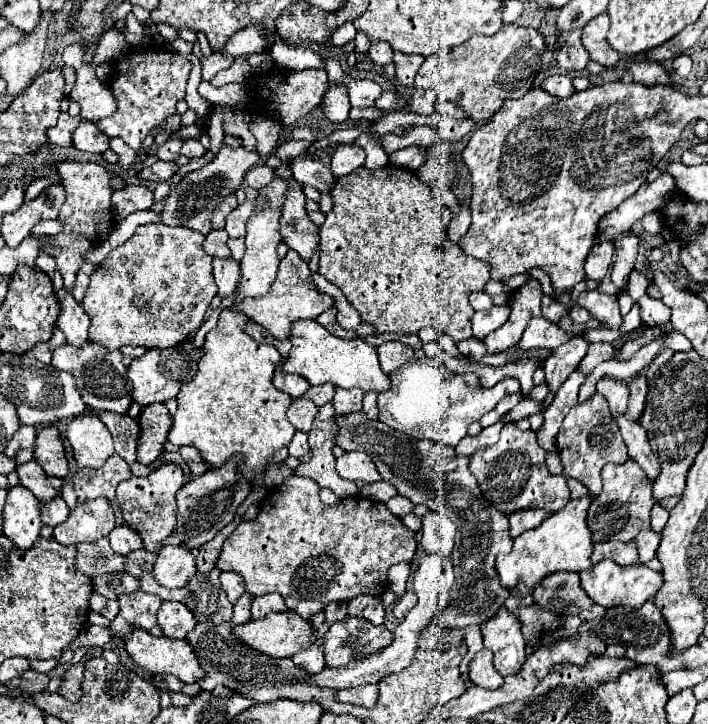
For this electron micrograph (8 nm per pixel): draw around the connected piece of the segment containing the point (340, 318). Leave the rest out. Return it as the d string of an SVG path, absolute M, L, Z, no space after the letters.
M345 297L341 299L335 299L337 303L337 325L343 327L343 329L357 329L363 321L361 321L361 315L347 303Z

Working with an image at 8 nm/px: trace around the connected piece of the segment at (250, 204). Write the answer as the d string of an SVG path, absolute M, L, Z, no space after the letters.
M247 199L233 213L227 215L225 231L229 233L229 237L235 239L235 237L243 237L245 235L245 223L247 223L249 215L253 215L253 207L255 207L255 199Z

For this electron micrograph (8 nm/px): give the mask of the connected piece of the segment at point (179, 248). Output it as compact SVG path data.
M149 223L137 227L131 239L113 249L93 271L83 297L91 317L89 339L119 349L123 345L173 347L189 339L217 293L211 257L201 247L203 235L185 227Z

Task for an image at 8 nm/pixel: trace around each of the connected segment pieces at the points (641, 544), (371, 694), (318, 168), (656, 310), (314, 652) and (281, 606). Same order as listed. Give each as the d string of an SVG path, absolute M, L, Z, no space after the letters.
M651 527L647 531L641 531L641 535L635 537L637 549L641 551L641 563L647 563L649 559L655 557L655 551L659 547L659 541L661 541L661 535L657 531L653 531Z
M361 685L361 687L351 687L351 689L341 689L335 693L335 697L341 703L373 707L377 701L377 685Z
M299 155L291 163L293 175L299 183L315 187L321 193L329 193L335 185L335 175L331 171L331 157L311 157L311 155Z
M643 295L639 301L635 301L641 309L641 319L649 325L665 325L669 321L669 307L665 307L661 301L649 299L649 295Z
M311 645L299 653L295 653L293 657L293 663L307 671L307 673L317 673L317 671L323 671L325 669L325 659L323 659L323 651L319 645Z
M267 593L261 597L253 597L253 605L251 605L251 619L261 619L273 611L285 611L285 601L281 599L281 595L277 593Z

